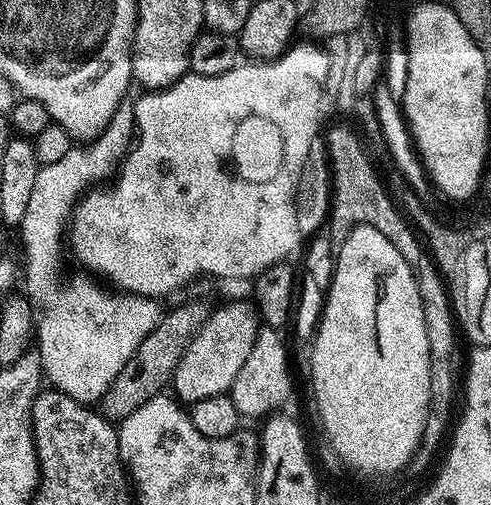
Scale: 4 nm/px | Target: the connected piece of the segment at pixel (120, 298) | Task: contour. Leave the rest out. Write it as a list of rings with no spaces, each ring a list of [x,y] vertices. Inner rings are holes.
[[[128,93],[123,96],[123,99],[117,105],[117,109],[113,113],[111,118],[111,124],[102,131],[95,139],[90,140],[86,145],[73,145],[69,149],[69,153],[65,153],[65,157],[61,157],[58,161],[52,163],[42,164],[37,173],[37,181],[33,184],[33,190],[29,196],[29,205],[25,208],[25,217],[20,221],[17,234],[23,238],[23,263],[24,267],[21,267],[27,276],[22,276],[21,283],[25,288],[25,294],[31,301],[31,306],[37,312],[37,350],[41,353],[41,365],[43,366],[43,373],[46,382],[50,384],[56,391],[63,391],[69,397],[76,399],[78,403],[86,403],[88,405],[98,404],[102,399],[105,389],[109,389],[109,385],[113,381],[113,377],[117,377],[117,373],[121,373],[121,369],[125,369],[125,361],[129,361],[129,357],[133,357],[133,353],[141,345],[141,341],[145,341],[145,337],[149,337],[151,330],[159,324],[161,318],[161,310],[159,311],[160,300],[150,295],[136,294],[136,293],[124,293],[122,290],[114,289],[115,291],[106,291],[99,283],[94,283],[91,279],[86,279],[83,275],[71,275],[68,279],[63,279],[63,275],[59,272],[59,254],[63,251],[63,230],[68,230],[69,224],[72,222],[72,216],[76,204],[83,198],[89,191],[92,190],[102,179],[110,180],[112,176],[116,174],[117,168],[122,164],[123,160],[127,158],[128,151],[131,150],[136,138],[137,128],[135,126],[135,101],[136,96]]]

